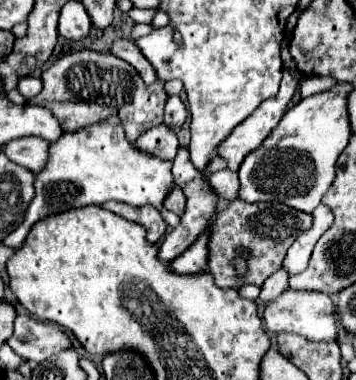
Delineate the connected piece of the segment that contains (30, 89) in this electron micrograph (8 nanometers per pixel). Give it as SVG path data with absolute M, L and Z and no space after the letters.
M24 77L20 79L18 83L18 91L26 97L26 99L32 99L36 97L40 91L42 91L42 81L38 77Z

